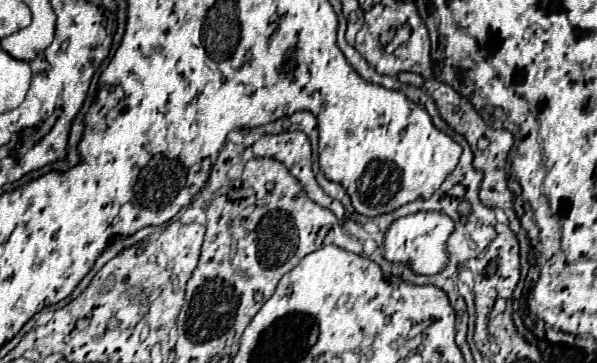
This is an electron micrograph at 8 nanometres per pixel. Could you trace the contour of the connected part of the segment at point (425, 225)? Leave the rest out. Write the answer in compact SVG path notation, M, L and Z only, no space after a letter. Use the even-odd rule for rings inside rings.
M418 211L390 225L384 237L384 257L388 261L406 261L416 273L434 275L446 265L446 239L454 229L454 221L436 211Z

